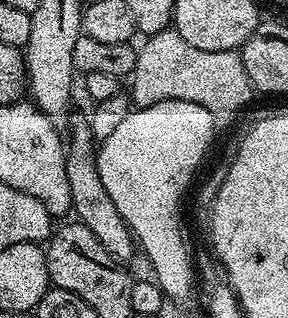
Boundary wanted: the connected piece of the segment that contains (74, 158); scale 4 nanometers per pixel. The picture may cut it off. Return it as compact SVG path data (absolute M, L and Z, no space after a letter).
M85 119L78 120L74 124L74 133L68 136L68 190L72 190L72 212L77 223L88 226L96 238L100 238L100 244L120 262L127 262L136 252L134 233L124 222L116 202L108 198L108 190L104 190L104 182L100 178L100 170L96 163L96 137L90 131L89 123Z

